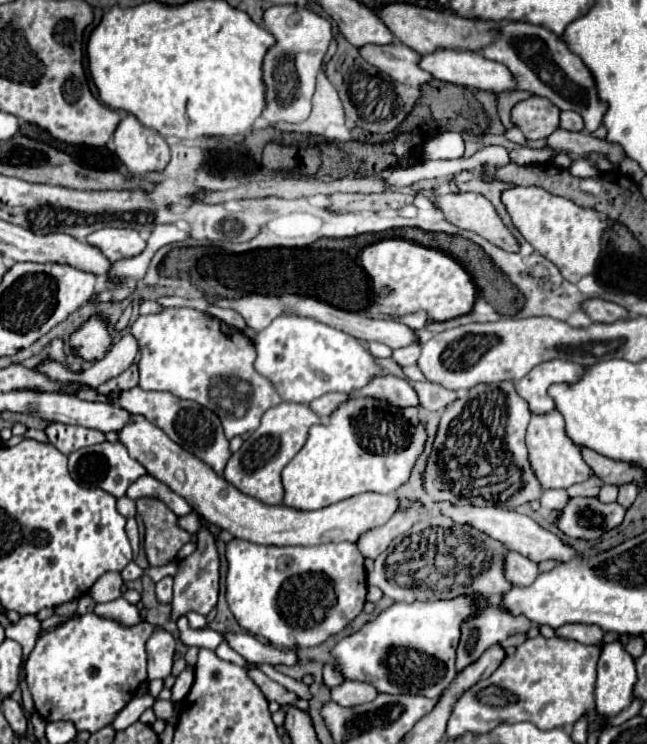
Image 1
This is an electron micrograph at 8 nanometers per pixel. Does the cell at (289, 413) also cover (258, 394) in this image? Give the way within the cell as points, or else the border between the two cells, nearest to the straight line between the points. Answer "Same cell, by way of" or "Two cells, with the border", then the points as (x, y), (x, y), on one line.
Two cells, with the border (245, 437), (247, 434), (257, 430), (263, 414), (267, 410), (282, 404), (284, 401)

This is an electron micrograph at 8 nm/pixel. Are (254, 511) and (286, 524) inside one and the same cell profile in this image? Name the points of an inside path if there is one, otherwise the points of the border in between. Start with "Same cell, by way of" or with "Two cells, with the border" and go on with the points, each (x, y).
Same cell, by way of (267, 525)

